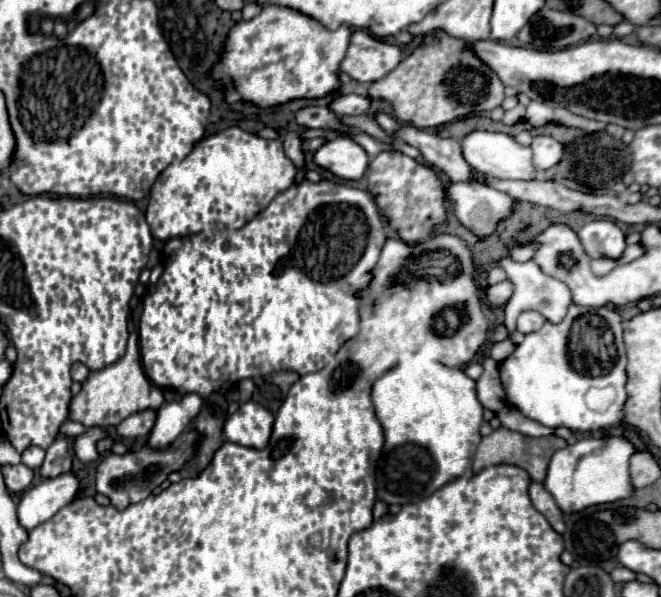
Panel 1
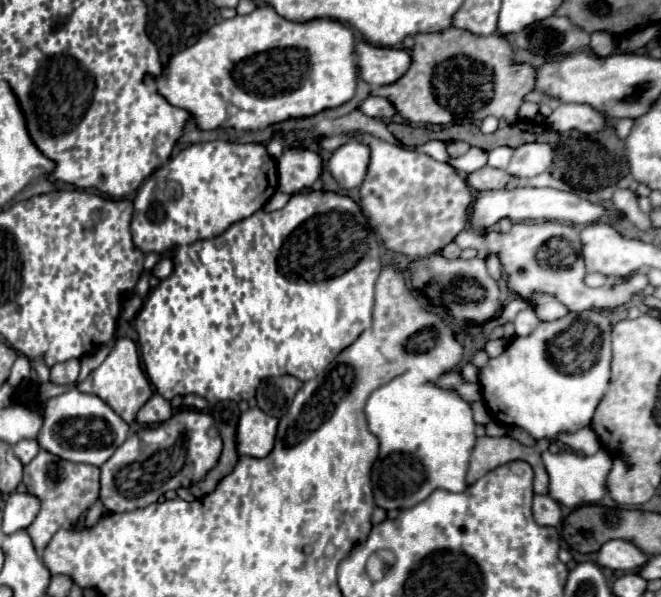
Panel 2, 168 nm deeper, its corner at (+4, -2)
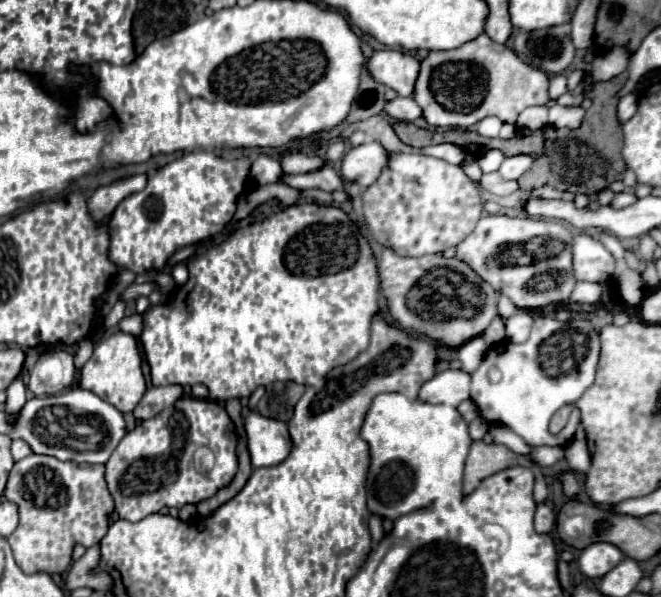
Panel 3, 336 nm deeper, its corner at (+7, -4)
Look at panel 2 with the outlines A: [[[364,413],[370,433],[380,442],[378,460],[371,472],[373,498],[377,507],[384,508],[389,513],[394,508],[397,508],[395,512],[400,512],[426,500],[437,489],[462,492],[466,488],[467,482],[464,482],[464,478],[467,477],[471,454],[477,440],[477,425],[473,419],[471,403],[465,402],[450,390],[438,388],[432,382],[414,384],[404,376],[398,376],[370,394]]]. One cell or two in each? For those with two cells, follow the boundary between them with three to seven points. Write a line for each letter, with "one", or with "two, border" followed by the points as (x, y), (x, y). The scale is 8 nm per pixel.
A: one

